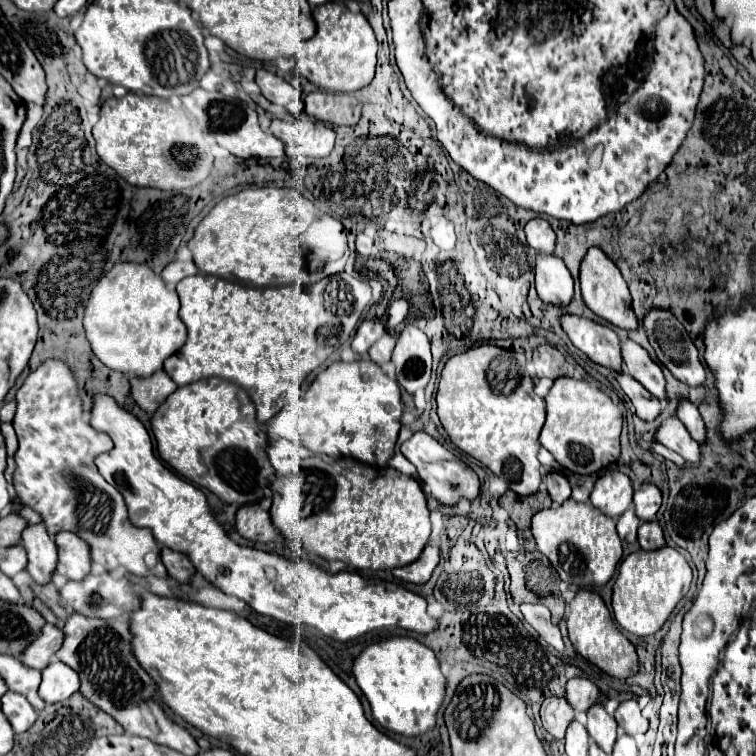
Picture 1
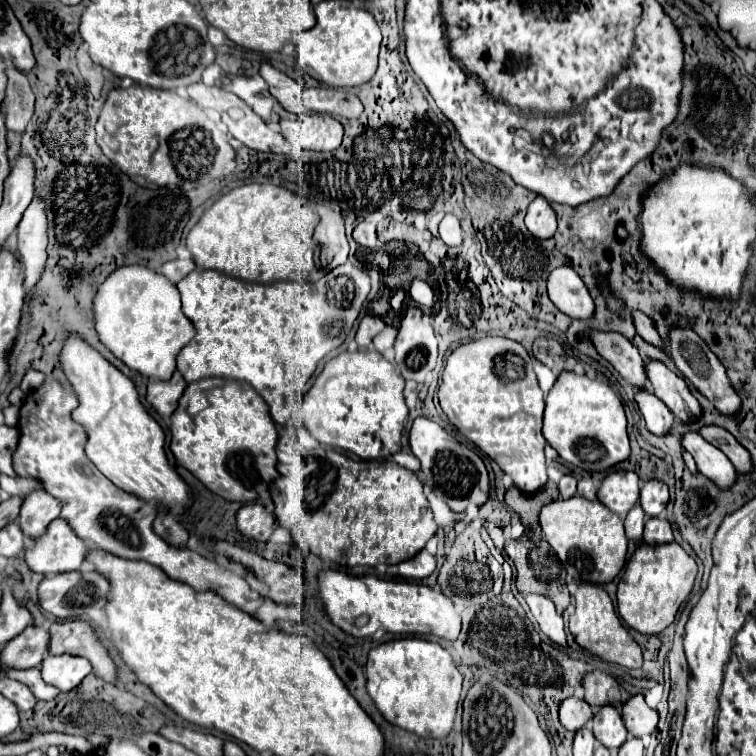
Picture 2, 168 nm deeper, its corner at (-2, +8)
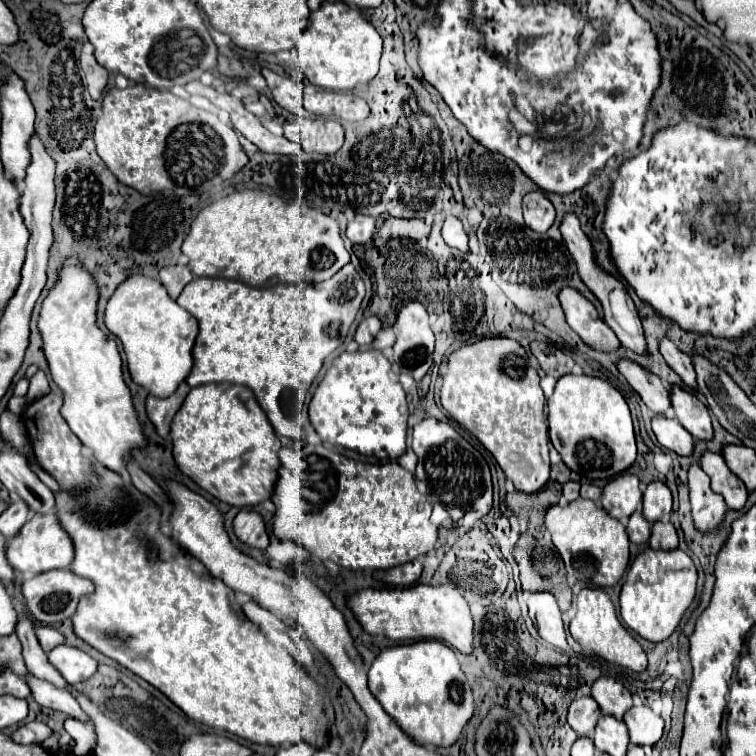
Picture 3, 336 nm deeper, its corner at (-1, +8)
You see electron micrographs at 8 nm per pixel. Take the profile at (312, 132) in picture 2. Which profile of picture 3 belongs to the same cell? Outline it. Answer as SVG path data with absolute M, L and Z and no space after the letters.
M295 118L285 124L285 136L305 152L335 154L343 146L343 126L337 120Z

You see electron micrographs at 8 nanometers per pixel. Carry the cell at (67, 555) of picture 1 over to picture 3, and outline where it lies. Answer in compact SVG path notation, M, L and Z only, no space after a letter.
M53 512L49 514L33 514L23 528L7 540L5 544L5 558L13 570L19 570L23 574L39 574L51 568L69 568L73 558L73 546L71 538L67 538L67 532L59 526L59 520Z

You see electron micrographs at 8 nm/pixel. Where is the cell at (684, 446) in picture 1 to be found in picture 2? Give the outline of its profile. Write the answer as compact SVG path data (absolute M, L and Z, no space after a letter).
M686 432L682 436L682 448L694 456L698 470L706 478L716 482L718 486L732 486L732 482L736 478L736 468L718 448L714 448L710 442L706 442L700 434Z

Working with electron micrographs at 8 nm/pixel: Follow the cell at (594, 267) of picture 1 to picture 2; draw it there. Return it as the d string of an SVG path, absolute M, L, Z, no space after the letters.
M634 310L634 312L632 312L632 320L634 320L634 328L636 328L636 332L638 332L646 342L664 348L664 344L662 344L658 332L656 332L656 328L654 328L654 322L652 322L642 310Z

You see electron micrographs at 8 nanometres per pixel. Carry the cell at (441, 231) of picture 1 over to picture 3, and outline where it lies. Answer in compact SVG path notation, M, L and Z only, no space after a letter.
M447 218L447 222L445 222L445 226L443 226L443 238L451 244L451 246L455 246L455 244L461 244L461 242L465 242L465 232L463 232L463 226L461 226L461 222L457 220L457 218Z

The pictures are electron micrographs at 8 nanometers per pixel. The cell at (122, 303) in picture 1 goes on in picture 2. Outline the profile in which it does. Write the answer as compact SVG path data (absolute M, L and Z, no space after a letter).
M140 264L120 266L100 284L94 296L94 324L100 342L116 358L120 358L128 368L156 380L168 380L172 376L172 372L176 370L176 354L180 352L182 346L186 346L194 338L196 332L192 322L180 310L178 288L166 276Z

